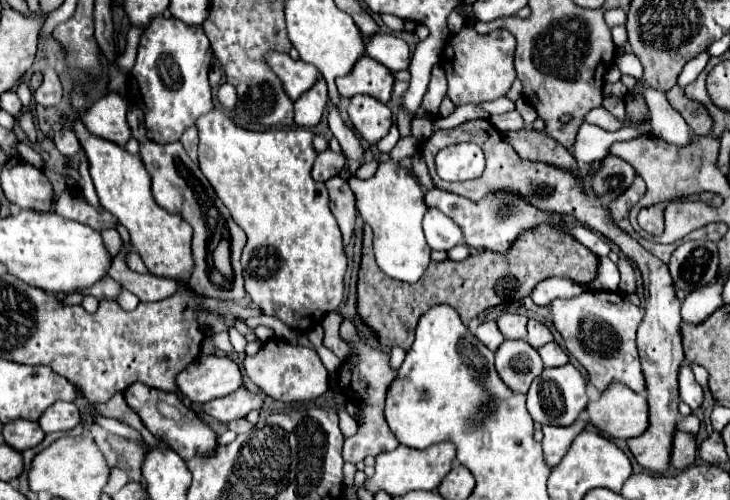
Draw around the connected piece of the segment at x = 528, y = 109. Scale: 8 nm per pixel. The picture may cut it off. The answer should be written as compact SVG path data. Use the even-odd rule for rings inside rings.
M519 98L515 104L517 104L517 112L523 116L523 120L525 120L525 124L527 124L527 126L531 126L531 124L539 118L539 116L537 116L537 112L535 112L535 108L533 108L531 104L527 104L527 102L525 102L525 98Z

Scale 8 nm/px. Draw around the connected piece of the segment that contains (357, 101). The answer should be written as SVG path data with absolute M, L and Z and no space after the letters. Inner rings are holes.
M353 96L347 114L367 144L377 144L393 124L391 110L373 96Z

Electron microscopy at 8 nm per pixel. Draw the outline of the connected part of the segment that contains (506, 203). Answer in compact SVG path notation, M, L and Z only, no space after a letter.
M433 188L425 194L425 204L439 208L445 216L449 216L455 224L459 224L467 246L485 248L485 250L489 248L493 252L505 252L507 248L511 248L515 236L519 236L519 232L525 232L527 228L535 228L543 222L551 226L561 226L561 222L551 220L551 214L531 208L531 204L527 204L521 196L511 196L509 192L495 192L491 196L485 196L481 202L471 202L463 196L455 196L439 188Z

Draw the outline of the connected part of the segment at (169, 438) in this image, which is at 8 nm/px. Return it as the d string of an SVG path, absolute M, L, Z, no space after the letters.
M135 382L125 392L125 402L133 412L139 414L143 426L161 442L165 442L171 450L175 450L183 460L189 460L197 454L209 454L217 446L215 432L195 416L193 410L187 410L175 392L165 392L157 388L149 388L147 384Z

